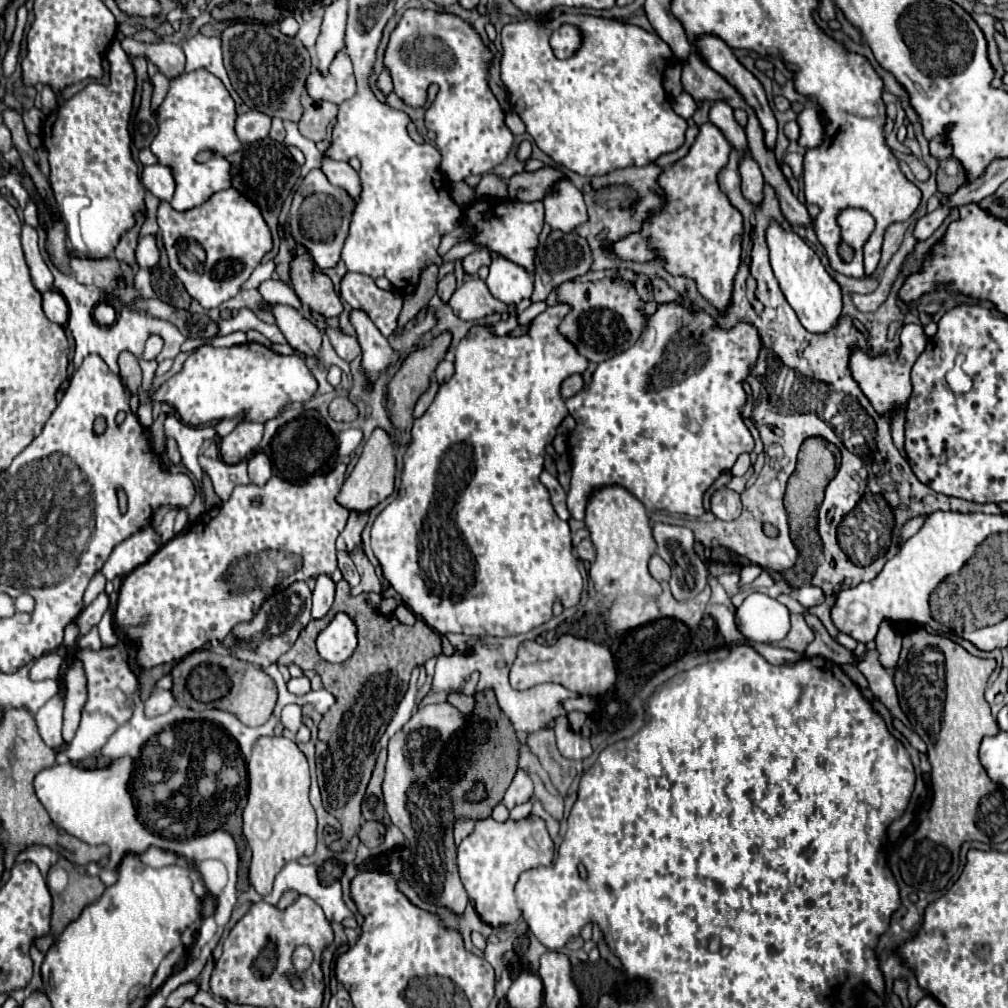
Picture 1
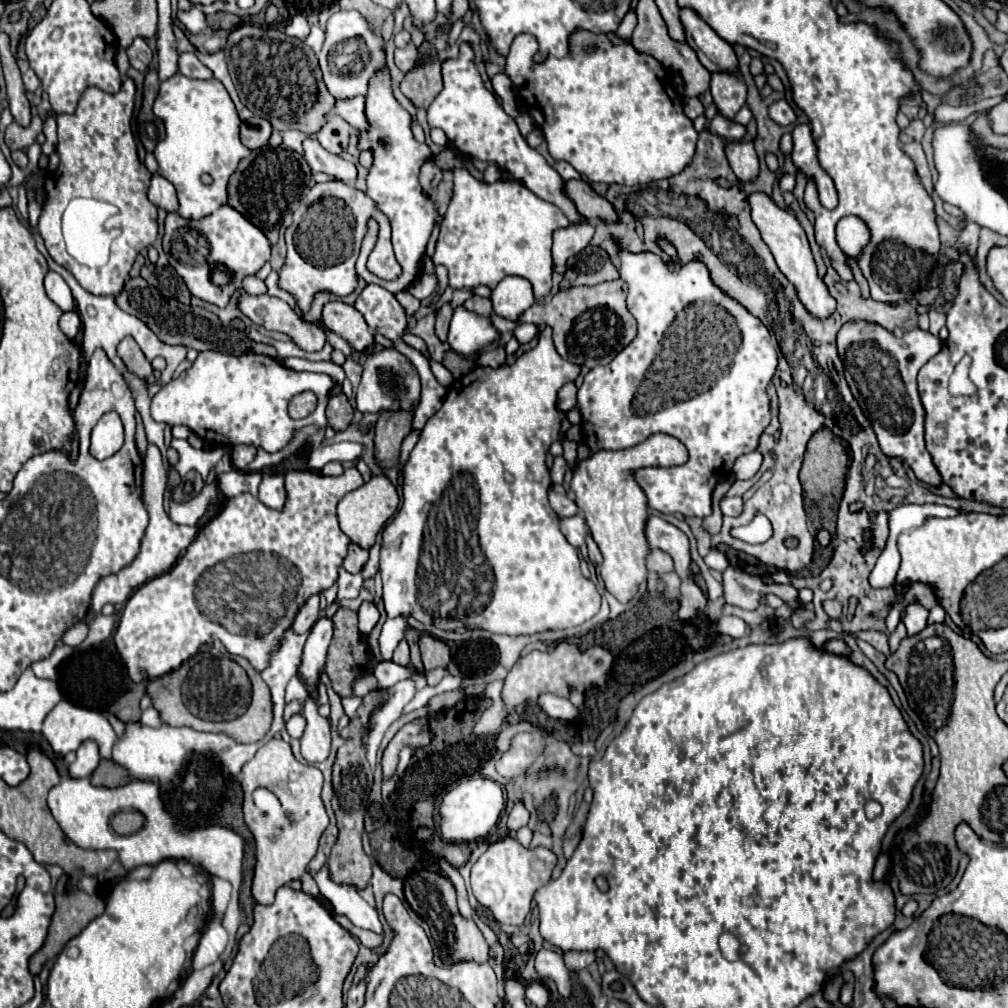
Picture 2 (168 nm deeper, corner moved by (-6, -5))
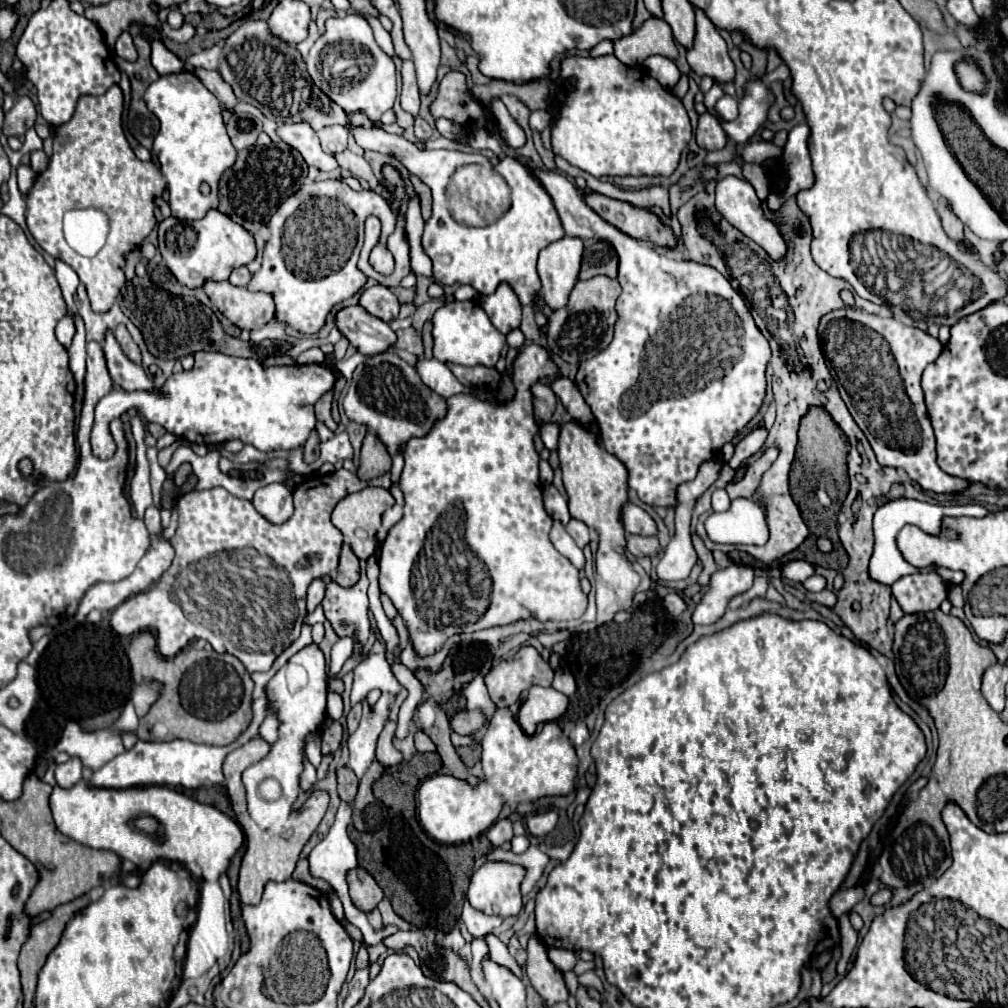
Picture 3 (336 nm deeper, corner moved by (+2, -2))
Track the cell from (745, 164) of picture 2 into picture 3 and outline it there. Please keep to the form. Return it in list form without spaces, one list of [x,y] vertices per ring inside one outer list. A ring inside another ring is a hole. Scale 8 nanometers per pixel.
[[[708,111],[704,115],[700,115],[694,135],[696,135],[698,147],[704,147],[706,151],[722,149],[726,145],[726,133],[724,133],[720,121]]]

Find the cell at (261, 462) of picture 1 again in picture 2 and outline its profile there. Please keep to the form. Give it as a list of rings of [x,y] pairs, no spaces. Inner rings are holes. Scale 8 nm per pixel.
[[[266,474],[260,482],[260,494],[258,498],[274,510],[280,510],[286,500],[286,490],[284,490],[284,478],[280,474]]]

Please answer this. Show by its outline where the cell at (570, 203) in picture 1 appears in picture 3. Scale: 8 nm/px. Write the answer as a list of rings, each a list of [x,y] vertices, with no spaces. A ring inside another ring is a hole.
[[[564,237],[540,251],[540,297],[550,309],[562,309],[568,303],[568,293],[578,281],[582,251],[582,241],[572,237]]]

